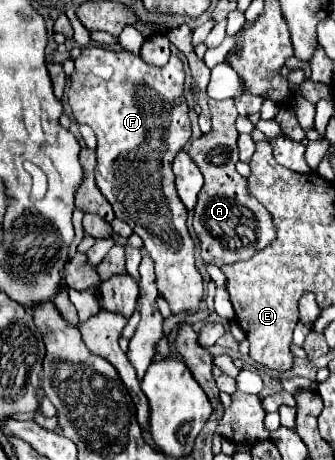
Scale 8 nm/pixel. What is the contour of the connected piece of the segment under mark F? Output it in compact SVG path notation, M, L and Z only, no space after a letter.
M84 47L74 61L76 71L70 77L68 103L78 125L88 125L98 139L96 185L114 207L118 219L128 223L142 237L144 249L154 261L158 293L168 301L172 315L194 311L204 297L202 275L194 267L194 241L186 229L186 207L174 187L172 161L190 139L188 103L184 99L184 69L178 55L172 55L164 67L150 67L130 51L112 51L104 47Z

